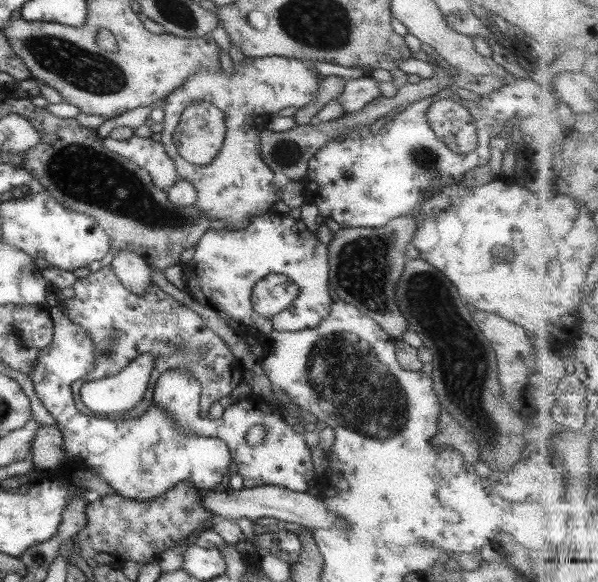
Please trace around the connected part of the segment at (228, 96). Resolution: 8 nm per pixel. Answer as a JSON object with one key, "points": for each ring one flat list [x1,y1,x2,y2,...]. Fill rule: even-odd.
{"points":[[269,56,245,57,243,65,233,65,231,73,223,70,215,73,201,69,195,71,185,84,175,88,164,99,160,143,174,164,180,180,188,181,196,192,194,205,203,211,214,225,230,230,245,228,253,217,261,216,276,200,276,187,271,183,273,173,259,156,258,134,266,128,271,116,282,109,305,107,317,97,319,85,315,74,304,61,293,58],[191,101,205,101,222,112,224,117,224,141,210,164,188,164,173,145,173,133,177,120]]}

